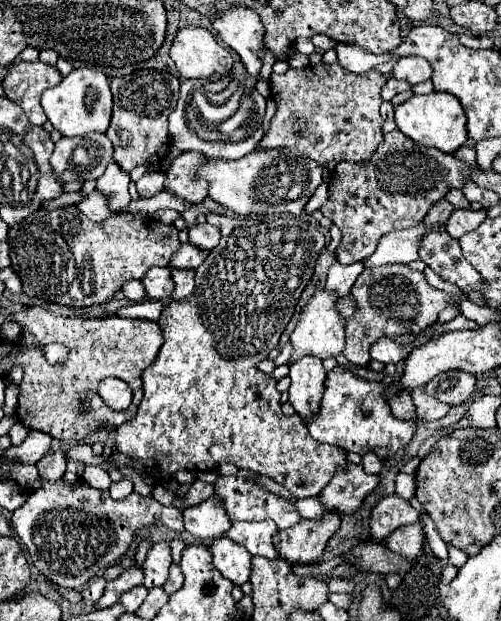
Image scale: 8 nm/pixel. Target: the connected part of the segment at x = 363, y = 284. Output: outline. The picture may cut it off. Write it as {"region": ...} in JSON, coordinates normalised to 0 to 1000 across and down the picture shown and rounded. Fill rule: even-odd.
{"region":[[[762,427],[727,433],[703,459],[699,475],[711,481],[715,501],[691,514],[691,559],[683,572],[707,588],[731,588],[739,581],[735,562],[750,546],[818,533],[834,536],[862,523],[882,498],[918,494],[918,481],[910,481],[910,475],[858,462],[842,436],[822,436],[810,427]]]}

